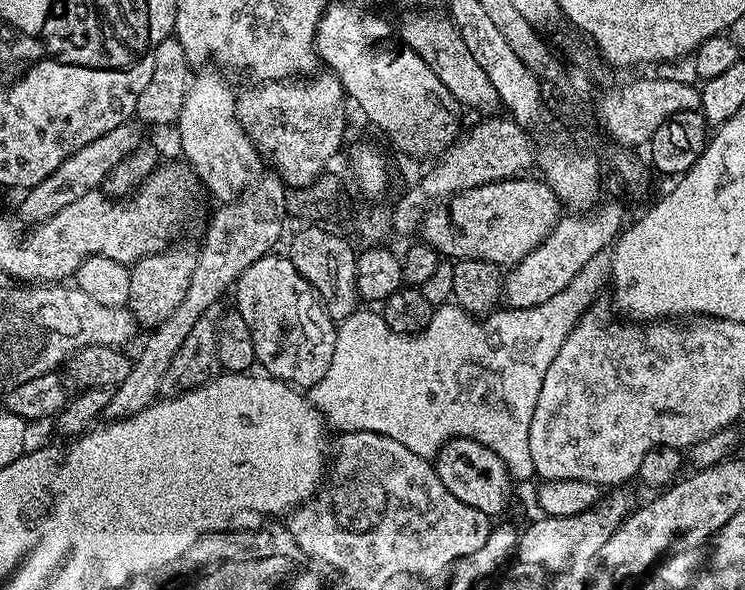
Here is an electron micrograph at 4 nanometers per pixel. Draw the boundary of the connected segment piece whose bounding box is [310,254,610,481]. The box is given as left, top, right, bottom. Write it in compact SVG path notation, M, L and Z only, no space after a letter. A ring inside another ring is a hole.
M601 254L590 258L586 266L578 274L574 274L574 282L562 290L562 294L554 294L550 302L542 302L542 306L530 306L529 308L509 308L505 307L504 312L493 310L483 318L468 315L455 306L440 306L435 309L426 327L420 329L415 334L405 334L395 332L390 326L386 326L383 315L376 310L363 312L357 310L351 312L345 320L339 321L336 329L336 341L334 342L334 358L330 358L330 367L326 369L326 374L310 390L310 403L329 425L336 427L337 433L341 432L373 432L382 434L386 438L394 438L394 442L402 442L406 450L414 450L414 454L425 458L435 457L436 451L440 449L445 440L450 440L454 436L464 436L468 440L476 440L482 446L494 450L498 458L508 468L508 475L513 481L533 479L532 459L530 458L530 422L532 421L532 407L538 402L538 394L542 390L542 378L546 378L546 370L550 370L550 362L554 362L554 354L562 346L562 342L567 338L569 332L576 327L581 316L593 307L596 294L600 287L605 287L610 276L610 260L607 255Z

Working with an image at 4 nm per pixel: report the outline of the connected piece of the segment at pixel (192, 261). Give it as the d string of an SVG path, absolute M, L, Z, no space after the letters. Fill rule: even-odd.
M169 246L162 252L155 252L137 260L130 268L130 298L126 305L137 325L141 329L156 328L175 308L182 303L186 290L190 287L190 274L194 274L196 265L196 252L188 248Z

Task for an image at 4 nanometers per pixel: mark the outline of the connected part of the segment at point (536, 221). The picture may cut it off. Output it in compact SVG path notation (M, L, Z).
M528 179L483 184L427 209L422 216L423 243L453 261L481 260L497 266L522 262L530 250L550 235L562 215L562 205L554 190L543 179Z

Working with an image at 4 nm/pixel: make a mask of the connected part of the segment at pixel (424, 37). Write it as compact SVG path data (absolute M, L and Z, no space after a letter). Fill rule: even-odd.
M404 10L400 16L400 43L414 50L438 74L444 89L448 91L449 97L468 108L480 112L476 114L496 114L501 111L502 105L498 98L498 90L494 90L494 82L474 62L470 50L466 50L466 42L462 42L462 34L454 26L451 16L436 12L437 10Z

